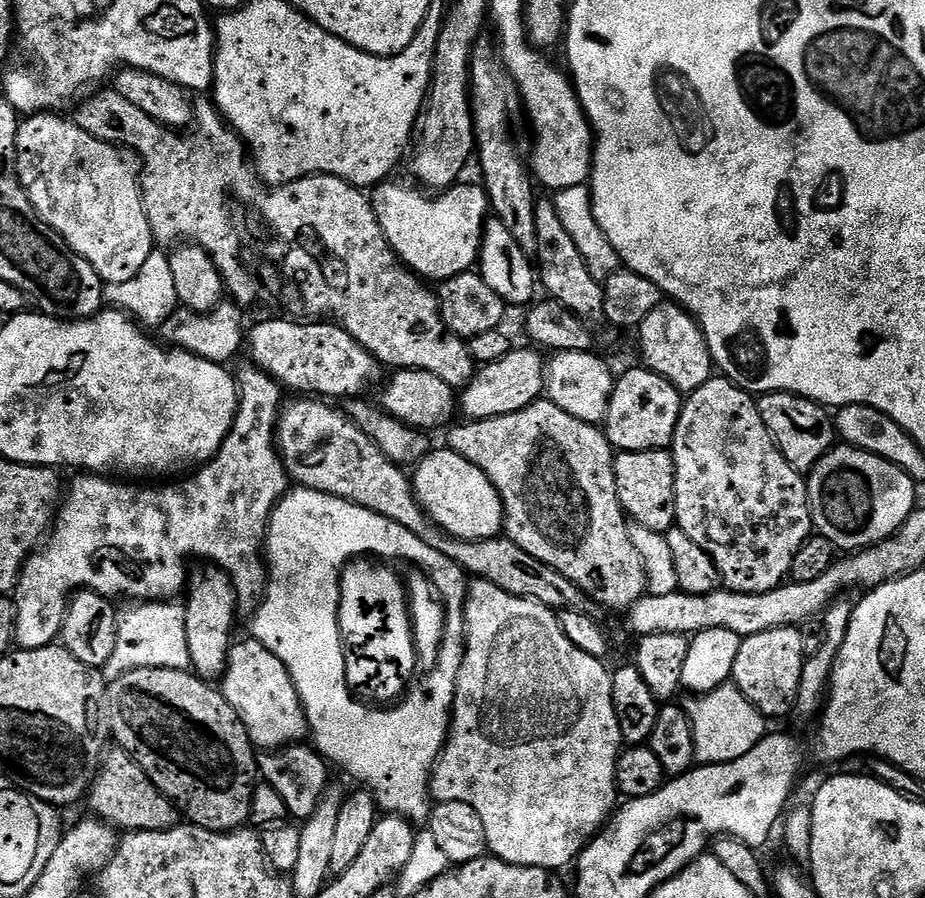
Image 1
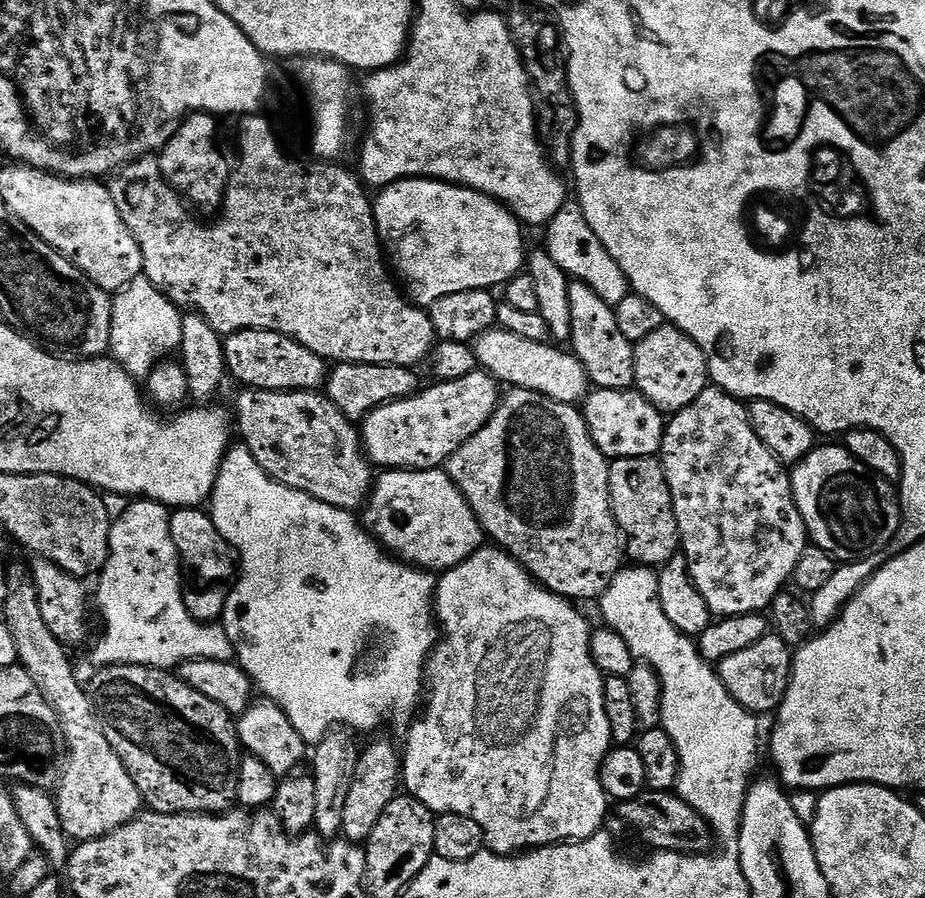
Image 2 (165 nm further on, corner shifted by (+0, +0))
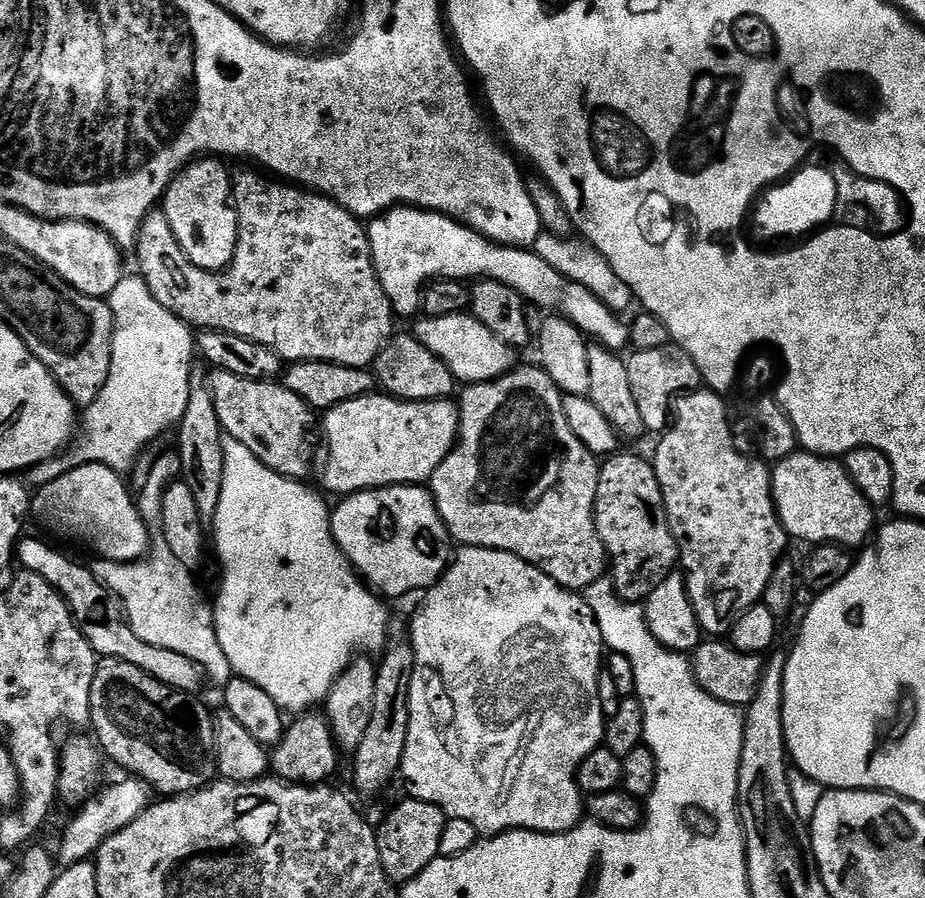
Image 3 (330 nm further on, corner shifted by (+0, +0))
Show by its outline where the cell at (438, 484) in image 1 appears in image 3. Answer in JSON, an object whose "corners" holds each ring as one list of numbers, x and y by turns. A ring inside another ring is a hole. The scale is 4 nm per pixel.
{"corners":[[394,484,390,488,370,488,366,492,353,492,345,495,341,500,344,501,342,501,337,508,335,505,335,507,331,509,332,533,334,534,334,538,338,542,338,546,342,550,344,557,352,563,352,567,360,573,361,577,363,577,381,597,408,596,411,592,418,591,419,588,421,588,421,590,433,588,434,585,440,581,441,576,444,575,444,571,448,569,450,563,450,551,448,552,450,537,448,535,448,528,444,525,440,517,440,511,436,508,436,500,432,497,432,493,427,487,419,484]]}

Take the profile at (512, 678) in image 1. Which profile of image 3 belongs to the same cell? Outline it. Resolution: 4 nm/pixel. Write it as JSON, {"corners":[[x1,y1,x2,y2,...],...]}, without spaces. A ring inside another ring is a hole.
{"corners":[[467,546,459,551,457,556,455,553,451,557,440,581,427,589,425,596,428,597,421,602,412,624,410,620,410,639,416,661,414,678,410,682,410,726,406,734,402,780,404,776,412,791,409,792,411,799,438,805,445,817,470,822,470,826,474,826,480,834,499,834,509,830,568,832,582,820,582,793,576,784,576,771,582,758,601,747,605,739,606,717,602,714,602,702,598,698,598,678,606,656,606,645,596,615,579,591,562,587,542,569,527,564,514,554]]}

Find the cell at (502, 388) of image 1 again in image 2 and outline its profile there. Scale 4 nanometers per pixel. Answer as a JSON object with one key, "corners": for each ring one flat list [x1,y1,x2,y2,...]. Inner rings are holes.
{"corners":[[483,370,466,374,466,378,445,380,433,385,433,388,425,387,404,400,384,404,364,417,362,443,369,461,377,469,441,467,467,440,474,438,482,426,486,426,502,399,502,388,496,377,489,376]]}

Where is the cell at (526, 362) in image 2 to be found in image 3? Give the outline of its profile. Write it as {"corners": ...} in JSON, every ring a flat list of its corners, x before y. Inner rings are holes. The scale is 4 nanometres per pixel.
{"corners":[[467,311,445,316,424,316,415,321,414,335,430,354,438,354,442,362,452,371,452,376,461,385,481,384,487,380,497,380,517,367,517,353,506,342,502,342,478,318]]}

